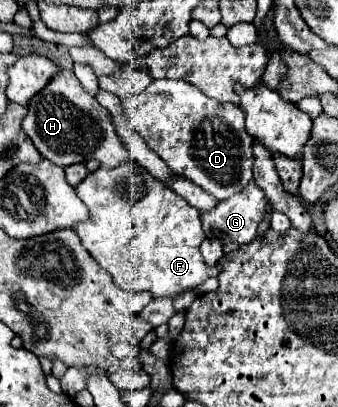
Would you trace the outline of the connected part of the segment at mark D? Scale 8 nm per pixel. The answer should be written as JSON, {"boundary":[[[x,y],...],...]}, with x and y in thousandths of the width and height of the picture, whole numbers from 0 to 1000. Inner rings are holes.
{"boundary":[[[467,194],[414,233],[361,248],[379,307],[426,342],[509,425],[562,440],[663,494],[710,474],[746,440],[746,337],[722,317],[722,278],[680,253],[639,253],[544,199]]]}

